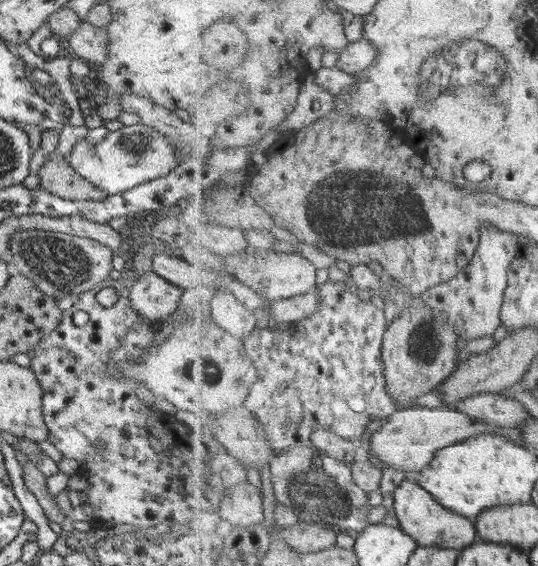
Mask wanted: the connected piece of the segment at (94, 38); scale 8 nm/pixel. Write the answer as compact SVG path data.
M80 20L80 24L64 45L68 54L101 65L106 60L107 34L103 27Z

